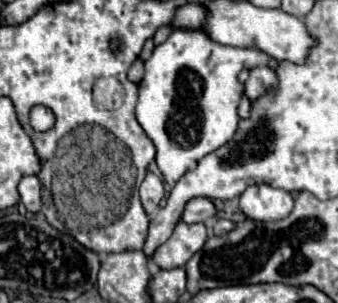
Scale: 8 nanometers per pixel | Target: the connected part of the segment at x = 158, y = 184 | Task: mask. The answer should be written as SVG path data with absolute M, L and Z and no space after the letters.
M147 172L145 180L139 186L141 204L147 214L153 214L159 208L159 200L163 198L163 180L153 172Z

